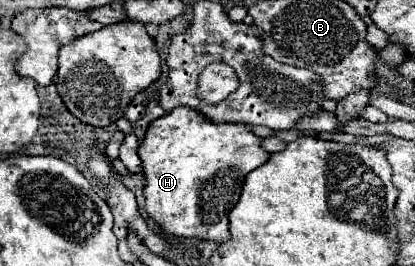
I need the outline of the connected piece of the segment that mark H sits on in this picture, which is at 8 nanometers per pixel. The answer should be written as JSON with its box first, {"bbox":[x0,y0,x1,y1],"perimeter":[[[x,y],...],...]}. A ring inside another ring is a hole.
{"bbox":[139,107,269,243],"perimeter":[[[177,107],[149,125],[139,157],[147,181],[143,187],[145,211],[165,233],[225,243],[231,237],[227,215],[241,195],[245,175],[263,165],[269,153],[261,149],[261,137],[253,135],[247,125],[215,125],[193,109]]]}

